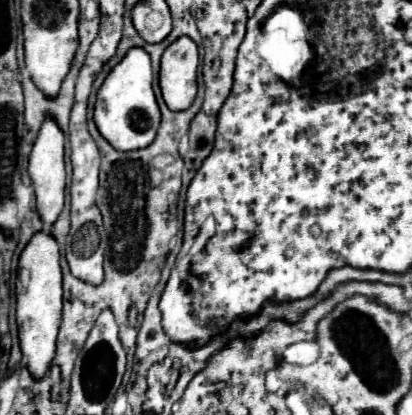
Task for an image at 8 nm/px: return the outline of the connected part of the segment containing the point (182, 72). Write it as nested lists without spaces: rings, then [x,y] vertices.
[[[182,36],[172,42],[160,62],[160,88],[166,106],[172,112],[188,110],[196,98],[196,72],[198,72],[198,48]]]

